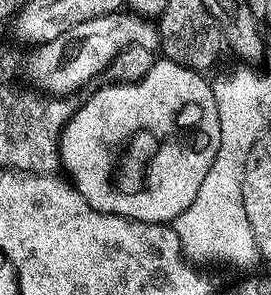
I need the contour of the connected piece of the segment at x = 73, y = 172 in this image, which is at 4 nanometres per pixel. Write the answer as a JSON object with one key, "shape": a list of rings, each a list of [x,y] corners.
{"shape":[[[159,58],[154,61],[152,69],[140,81],[135,84],[108,84],[89,99],[80,103],[69,116],[68,122],[61,130],[61,164],[69,177],[70,183],[75,189],[93,206],[93,210],[101,210],[105,214],[123,216],[126,220],[140,220],[146,224],[166,224],[170,225],[181,213],[197,198],[197,190],[201,190],[201,182],[205,182],[205,174],[209,174],[209,166],[217,158],[217,150],[221,146],[221,125],[218,122],[217,102],[215,95],[208,81],[203,81],[204,77],[191,68],[181,66],[177,62],[166,58]]]}

